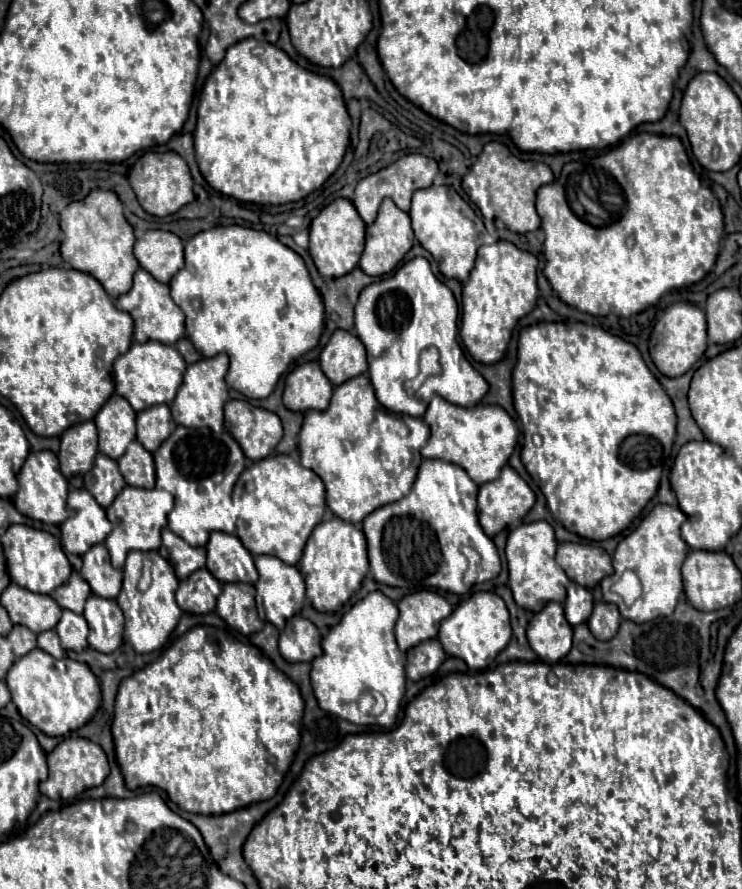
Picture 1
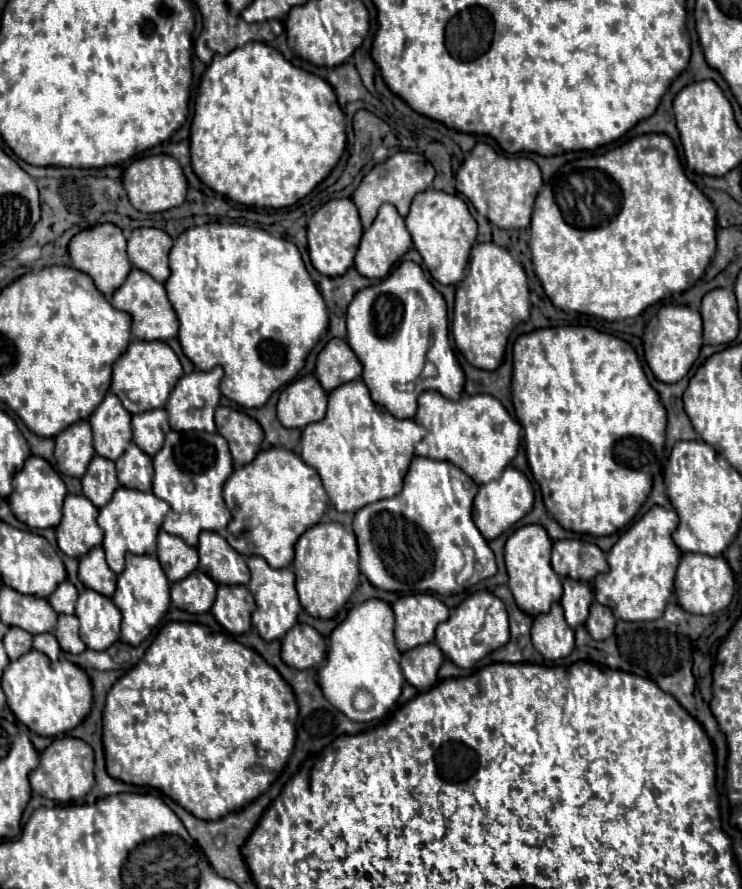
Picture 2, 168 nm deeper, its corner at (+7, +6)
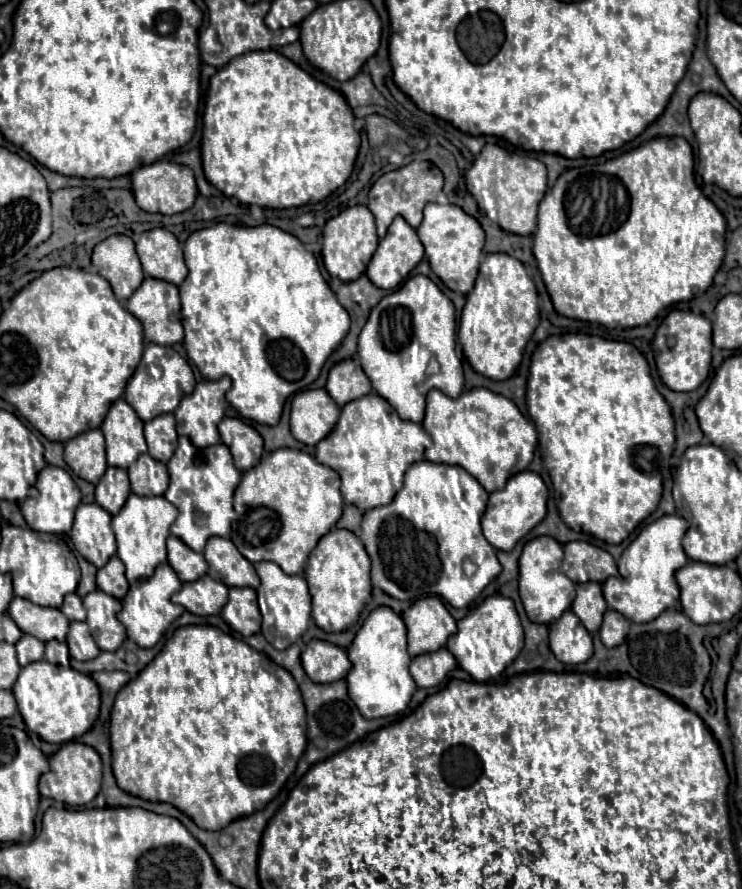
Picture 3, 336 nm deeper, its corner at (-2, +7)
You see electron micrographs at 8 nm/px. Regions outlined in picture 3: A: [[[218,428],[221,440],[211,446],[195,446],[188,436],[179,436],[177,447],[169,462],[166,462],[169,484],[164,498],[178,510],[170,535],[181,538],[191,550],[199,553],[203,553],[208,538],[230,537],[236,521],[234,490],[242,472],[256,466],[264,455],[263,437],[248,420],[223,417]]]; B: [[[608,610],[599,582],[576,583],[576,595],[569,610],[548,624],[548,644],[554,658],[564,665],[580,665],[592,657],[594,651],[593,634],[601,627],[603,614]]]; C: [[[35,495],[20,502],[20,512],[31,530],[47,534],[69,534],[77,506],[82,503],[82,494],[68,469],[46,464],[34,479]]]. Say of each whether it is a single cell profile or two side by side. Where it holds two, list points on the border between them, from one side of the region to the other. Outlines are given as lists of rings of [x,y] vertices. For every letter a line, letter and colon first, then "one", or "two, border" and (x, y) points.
A: two, border (220, 442), (228, 448), (234, 465), (241, 473)
B: two, border (569, 609), (580, 622), (592, 634)
C: one

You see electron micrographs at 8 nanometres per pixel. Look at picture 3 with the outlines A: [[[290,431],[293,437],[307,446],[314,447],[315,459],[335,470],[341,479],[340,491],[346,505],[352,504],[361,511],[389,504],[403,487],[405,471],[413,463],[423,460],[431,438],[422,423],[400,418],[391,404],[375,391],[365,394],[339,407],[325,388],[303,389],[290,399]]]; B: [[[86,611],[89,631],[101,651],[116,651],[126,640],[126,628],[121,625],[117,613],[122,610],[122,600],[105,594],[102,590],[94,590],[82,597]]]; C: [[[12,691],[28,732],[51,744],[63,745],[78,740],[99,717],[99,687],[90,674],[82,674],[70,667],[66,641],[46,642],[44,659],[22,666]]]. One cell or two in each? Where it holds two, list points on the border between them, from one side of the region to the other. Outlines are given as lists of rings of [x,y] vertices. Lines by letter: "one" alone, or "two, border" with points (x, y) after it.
A: two, border (340, 407), (334, 425), (314, 447)
B: one
C: two, border (43, 659), (56, 663), (69, 667)

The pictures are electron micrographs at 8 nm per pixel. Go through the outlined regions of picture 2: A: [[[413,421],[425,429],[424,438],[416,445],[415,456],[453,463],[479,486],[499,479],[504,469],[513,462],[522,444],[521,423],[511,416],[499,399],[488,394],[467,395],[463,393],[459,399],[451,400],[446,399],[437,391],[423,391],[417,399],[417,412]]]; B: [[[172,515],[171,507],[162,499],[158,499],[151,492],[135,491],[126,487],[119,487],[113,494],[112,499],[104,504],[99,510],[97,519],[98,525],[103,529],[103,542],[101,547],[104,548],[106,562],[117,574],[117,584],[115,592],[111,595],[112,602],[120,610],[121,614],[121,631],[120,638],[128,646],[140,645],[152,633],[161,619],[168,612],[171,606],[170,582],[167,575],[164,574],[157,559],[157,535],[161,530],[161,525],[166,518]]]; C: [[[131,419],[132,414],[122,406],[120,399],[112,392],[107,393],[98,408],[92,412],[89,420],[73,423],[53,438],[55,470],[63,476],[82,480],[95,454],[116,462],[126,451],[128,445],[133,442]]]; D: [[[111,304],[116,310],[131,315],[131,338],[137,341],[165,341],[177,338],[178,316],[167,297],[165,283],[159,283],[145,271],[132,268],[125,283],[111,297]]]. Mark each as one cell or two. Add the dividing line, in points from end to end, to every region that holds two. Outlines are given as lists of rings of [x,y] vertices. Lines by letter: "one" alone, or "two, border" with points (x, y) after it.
A: one
B: two, border (156, 556), (128, 552), (124, 556), (123, 570), (118, 576)
C: two, border (89, 420), (92, 446), (95, 453)
D: one

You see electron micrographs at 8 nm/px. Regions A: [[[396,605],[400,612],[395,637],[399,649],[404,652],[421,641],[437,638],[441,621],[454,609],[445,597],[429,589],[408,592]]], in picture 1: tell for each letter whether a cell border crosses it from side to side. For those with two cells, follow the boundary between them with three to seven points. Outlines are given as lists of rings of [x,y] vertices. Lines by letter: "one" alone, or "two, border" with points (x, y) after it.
A: one

